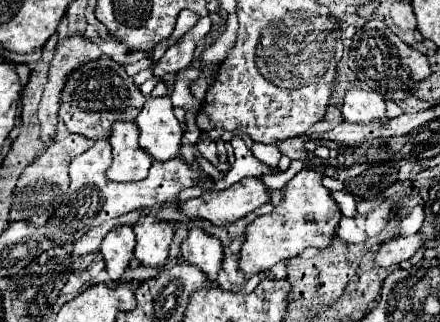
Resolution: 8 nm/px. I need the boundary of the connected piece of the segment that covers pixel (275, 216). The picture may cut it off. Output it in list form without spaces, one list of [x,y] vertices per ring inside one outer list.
[[[302,169],[286,183],[284,201],[268,215],[256,217],[246,227],[246,241],[240,251],[240,269],[246,277],[254,273],[268,271],[278,261],[296,257],[308,247],[328,247],[336,239],[336,229],[342,219],[338,203],[332,199],[332,193],[322,185],[322,175],[310,169]]]

